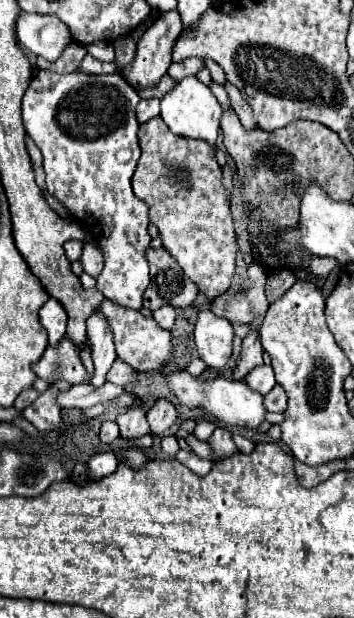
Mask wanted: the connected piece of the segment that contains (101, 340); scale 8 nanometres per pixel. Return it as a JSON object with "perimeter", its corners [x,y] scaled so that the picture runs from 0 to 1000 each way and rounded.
{"perimeter":[[[271,502],[249,515],[249,550],[254,550],[260,583],[266,583],[266,612],[254,621],[277,628],[299,618],[299,605],[305,605],[316,586],[328,583],[316,531],[282,502]]]}

